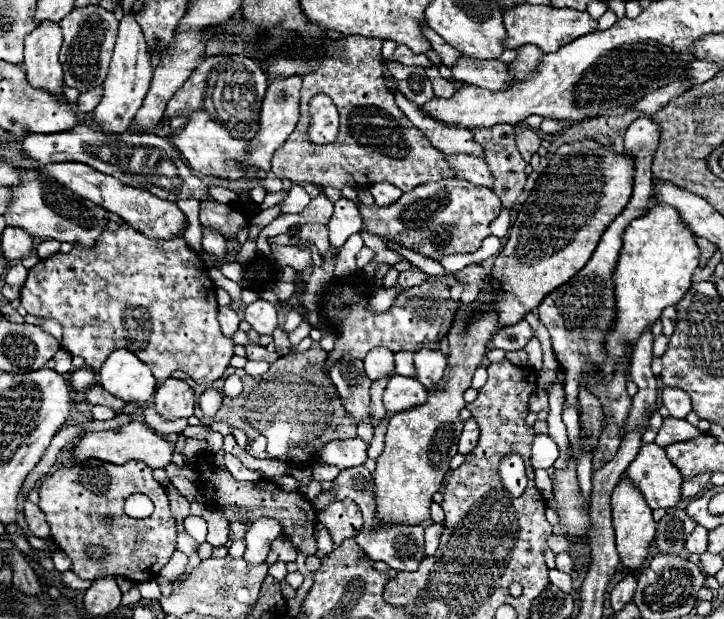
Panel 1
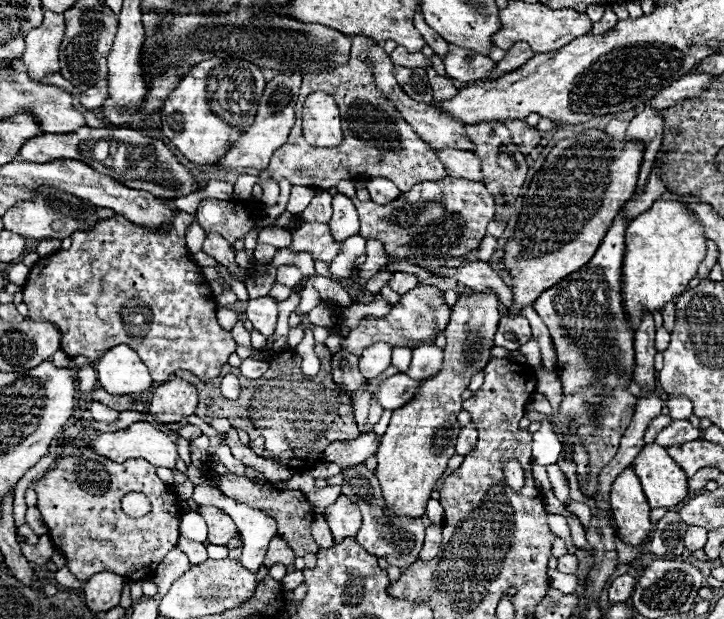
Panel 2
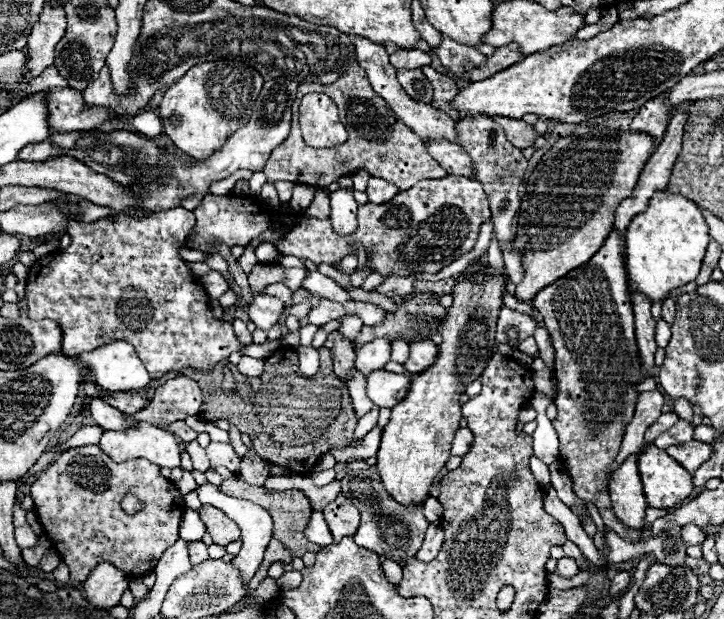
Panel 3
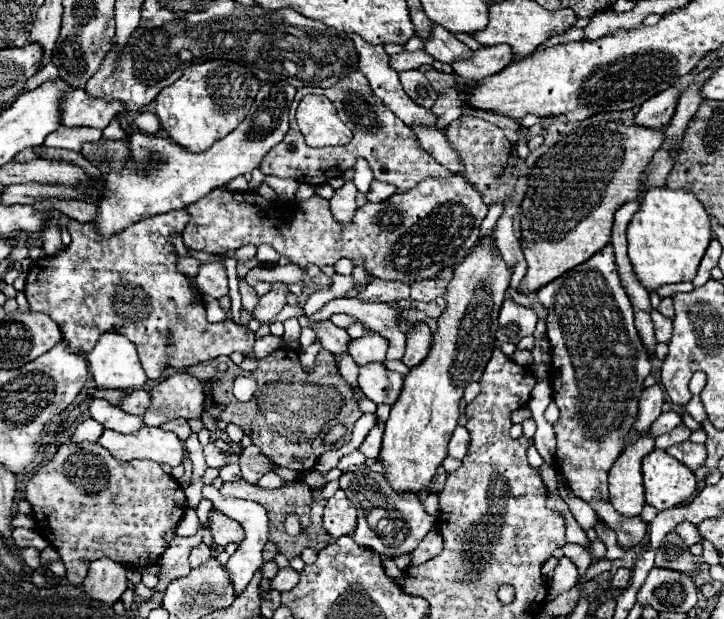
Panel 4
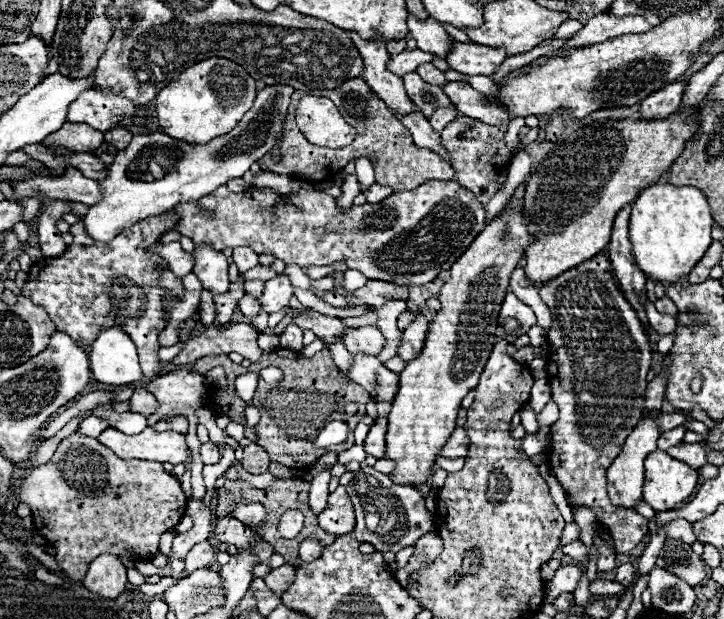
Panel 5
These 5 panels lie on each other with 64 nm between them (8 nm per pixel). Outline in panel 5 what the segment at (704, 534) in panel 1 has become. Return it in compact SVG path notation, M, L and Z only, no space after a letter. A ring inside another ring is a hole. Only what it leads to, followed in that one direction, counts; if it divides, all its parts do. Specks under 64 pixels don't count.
M676 520L676 522L670 522L666 526L666 534L668 538L678 538L686 544L692 544L696 542L698 538L694 538L694 532L692 532L692 522L686 522L686 520Z

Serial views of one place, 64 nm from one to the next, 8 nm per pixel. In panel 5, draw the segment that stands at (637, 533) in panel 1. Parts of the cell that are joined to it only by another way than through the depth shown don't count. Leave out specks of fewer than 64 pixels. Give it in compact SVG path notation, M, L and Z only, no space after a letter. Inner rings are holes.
M658 414L650 416L642 422L638 422L638 426L634 428L634 432L626 438L622 452L618 454L618 458L614 460L614 464L608 468L608 496L616 506L634 510L638 506L638 502L642 500L642 482L644 482L644 460L650 452L656 450L656 440L660 436L658 426L656 426Z

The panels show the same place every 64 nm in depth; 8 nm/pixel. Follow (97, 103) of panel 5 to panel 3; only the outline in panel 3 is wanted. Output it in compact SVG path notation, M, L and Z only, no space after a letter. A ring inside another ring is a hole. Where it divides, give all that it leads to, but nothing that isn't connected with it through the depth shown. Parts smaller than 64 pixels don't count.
M50 88L50 94L46 94L46 110L50 114L50 130L52 132L94 130L96 124L110 120L110 108L86 106L82 100L82 92L74 90L74 88Z

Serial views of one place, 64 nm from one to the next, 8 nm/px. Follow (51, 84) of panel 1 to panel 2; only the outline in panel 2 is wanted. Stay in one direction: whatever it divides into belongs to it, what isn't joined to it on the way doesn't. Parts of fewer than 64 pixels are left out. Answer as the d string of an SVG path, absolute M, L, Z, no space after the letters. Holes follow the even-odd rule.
M44 14L44 22L26 34L26 50L22 62L28 76L34 82L40 82L48 74L60 72L58 66L58 46L64 36L64 16L62 14Z

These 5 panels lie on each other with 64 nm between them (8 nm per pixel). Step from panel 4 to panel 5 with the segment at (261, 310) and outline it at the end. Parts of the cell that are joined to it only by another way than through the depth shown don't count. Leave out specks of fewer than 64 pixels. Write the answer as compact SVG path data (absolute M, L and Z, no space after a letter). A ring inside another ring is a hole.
M276 276L272 280L266 282L264 294L260 296L260 304L262 304L262 312L266 314L274 314L278 310L282 310L284 306L288 306L288 300L292 298L292 284L288 280L288 276Z

